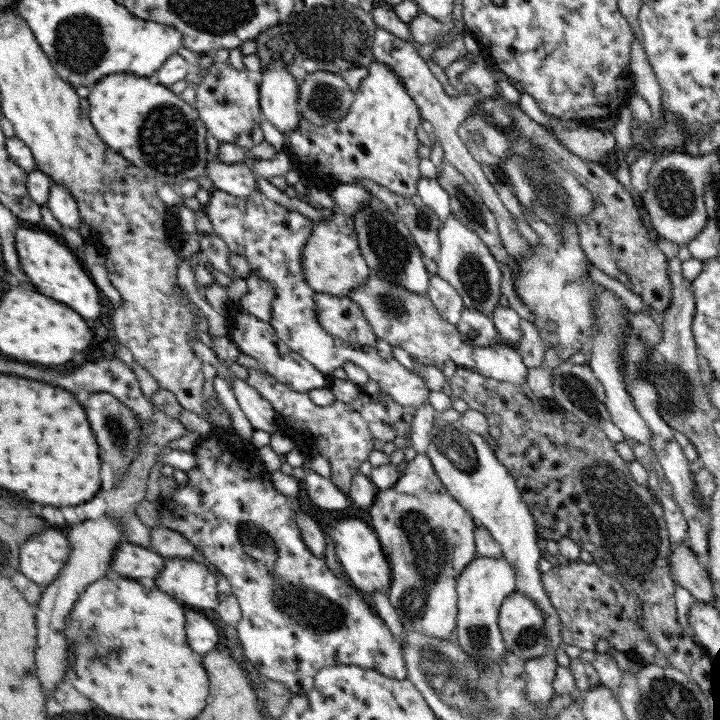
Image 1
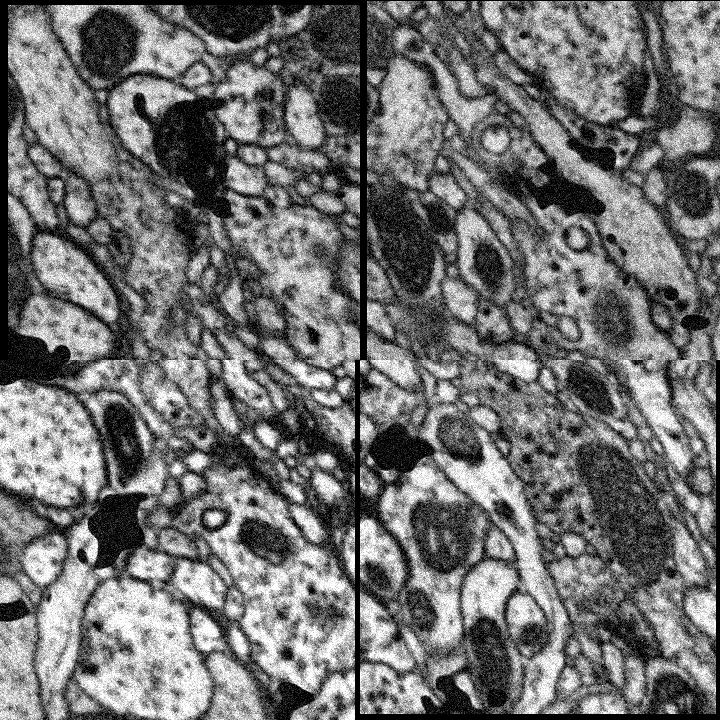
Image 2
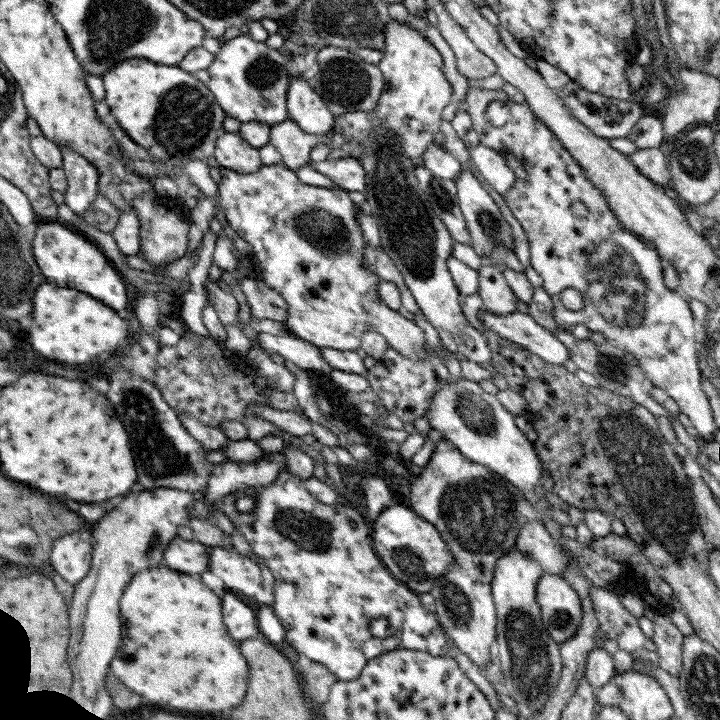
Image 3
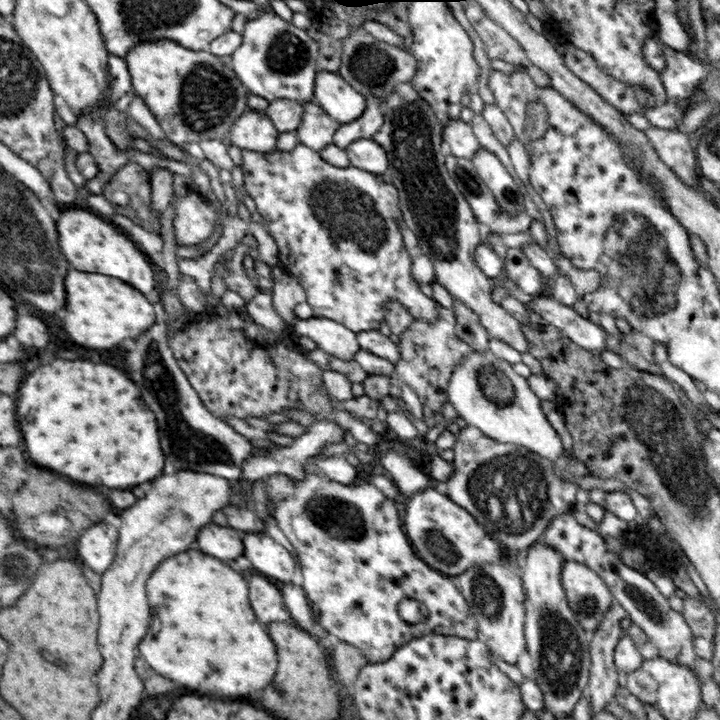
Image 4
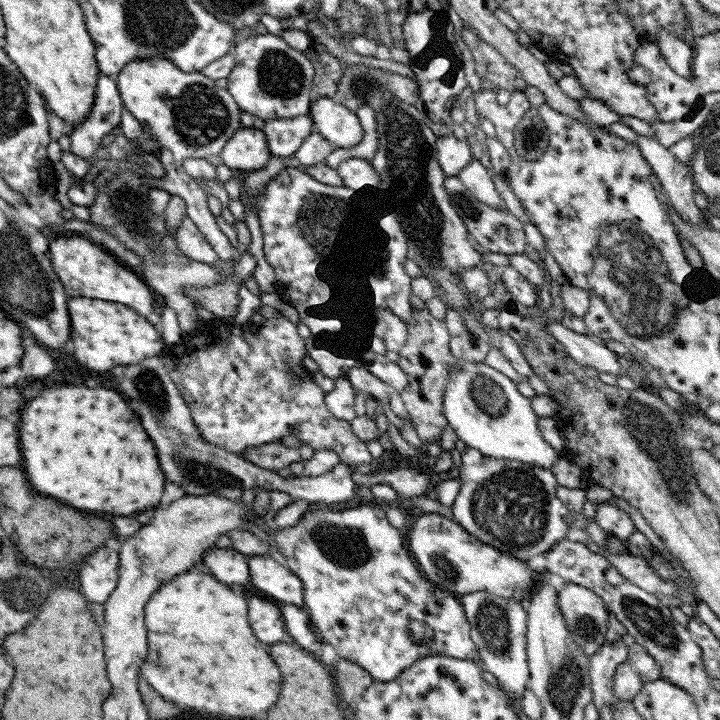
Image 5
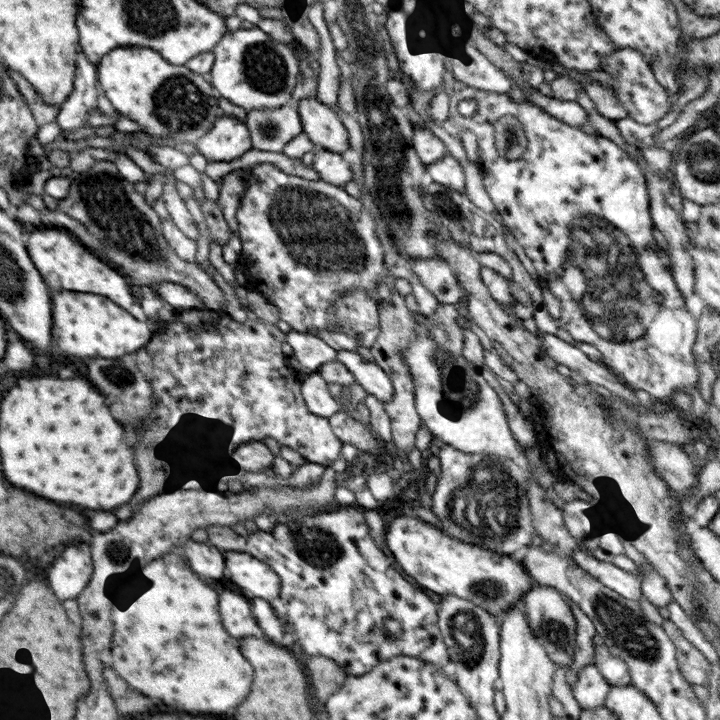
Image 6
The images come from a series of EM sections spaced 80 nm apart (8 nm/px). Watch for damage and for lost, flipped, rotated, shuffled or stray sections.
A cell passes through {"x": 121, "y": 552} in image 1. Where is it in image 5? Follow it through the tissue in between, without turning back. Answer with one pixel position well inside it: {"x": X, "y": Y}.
{"x": 228, "y": 566}

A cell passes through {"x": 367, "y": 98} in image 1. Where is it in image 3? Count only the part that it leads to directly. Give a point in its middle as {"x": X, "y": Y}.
{"x": 416, "y": 91}

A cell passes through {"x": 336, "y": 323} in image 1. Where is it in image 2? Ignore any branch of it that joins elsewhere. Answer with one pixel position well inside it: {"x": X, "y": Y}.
{"x": 371, "y": 314}

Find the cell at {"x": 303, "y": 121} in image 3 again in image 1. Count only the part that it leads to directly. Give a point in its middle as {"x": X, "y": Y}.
{"x": 280, "y": 103}

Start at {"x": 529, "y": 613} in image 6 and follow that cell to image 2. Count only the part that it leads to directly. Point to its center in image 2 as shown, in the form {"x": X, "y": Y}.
{"x": 528, "y": 629}

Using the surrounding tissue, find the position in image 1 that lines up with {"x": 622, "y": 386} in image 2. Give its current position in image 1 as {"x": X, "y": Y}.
{"x": 616, "y": 393}

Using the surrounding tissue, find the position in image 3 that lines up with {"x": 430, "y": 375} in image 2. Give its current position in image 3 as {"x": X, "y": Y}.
{"x": 451, "y": 359}

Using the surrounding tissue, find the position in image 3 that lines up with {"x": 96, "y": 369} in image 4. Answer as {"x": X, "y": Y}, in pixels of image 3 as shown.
{"x": 69, "y": 385}

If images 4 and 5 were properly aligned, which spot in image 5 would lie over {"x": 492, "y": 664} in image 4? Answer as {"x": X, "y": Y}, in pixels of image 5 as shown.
{"x": 495, "y": 683}

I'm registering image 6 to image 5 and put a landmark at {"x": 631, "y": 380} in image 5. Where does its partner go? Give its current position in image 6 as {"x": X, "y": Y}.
{"x": 606, "y": 382}

